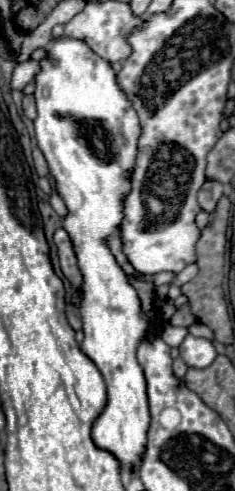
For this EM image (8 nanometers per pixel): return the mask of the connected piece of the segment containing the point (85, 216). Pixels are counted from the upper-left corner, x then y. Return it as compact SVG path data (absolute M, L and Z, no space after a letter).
M61 38L55 40L49 48L47 60L41 62L41 72L37 74L35 82L35 100L37 100L37 118L35 124L35 138L37 146L43 152L49 172L55 178L57 194L63 198L67 206L67 216L63 218L63 230L69 234L77 266L83 274L81 284L81 320L85 340L81 342L81 350L97 364L99 372L107 384L107 406L101 416L95 420L93 426L93 440L99 448L109 450L121 462L123 468L135 468L141 462L147 444L147 430L149 430L149 404L145 392L145 376L135 358L137 346L141 338L149 332L149 320L141 310L141 300L137 290L131 286L127 274L117 264L115 256L107 246L107 238L119 230L123 218L123 200L131 190L131 174L137 160L137 140L141 136L141 122L133 104L129 102L127 94L117 86L117 74L113 66L99 58L83 40Z

